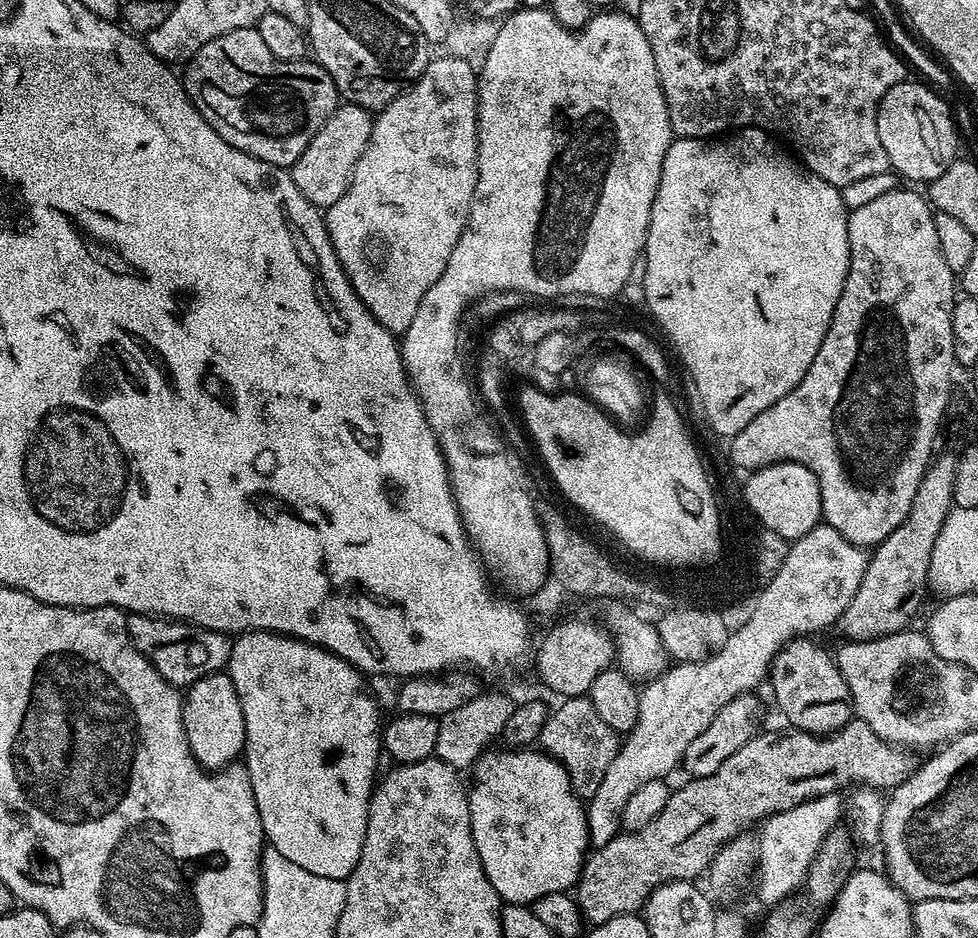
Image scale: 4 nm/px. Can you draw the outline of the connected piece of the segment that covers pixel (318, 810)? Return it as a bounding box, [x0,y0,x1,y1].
[226,632,382,881]

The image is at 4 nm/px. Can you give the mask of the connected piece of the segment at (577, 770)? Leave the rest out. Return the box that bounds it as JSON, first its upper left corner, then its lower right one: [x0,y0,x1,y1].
[539,696,620,798]

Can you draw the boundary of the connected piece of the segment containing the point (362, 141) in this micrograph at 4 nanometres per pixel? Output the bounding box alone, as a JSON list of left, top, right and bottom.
[290,102,373,210]

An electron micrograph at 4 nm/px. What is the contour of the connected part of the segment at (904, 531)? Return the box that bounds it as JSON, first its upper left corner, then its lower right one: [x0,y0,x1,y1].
[838,455,957,640]

